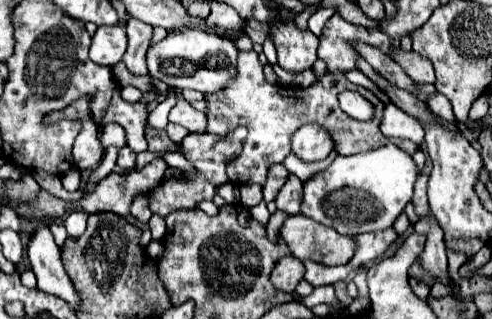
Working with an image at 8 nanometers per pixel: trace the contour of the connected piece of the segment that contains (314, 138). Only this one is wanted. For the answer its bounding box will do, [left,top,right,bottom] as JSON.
[292,123,334,161]

